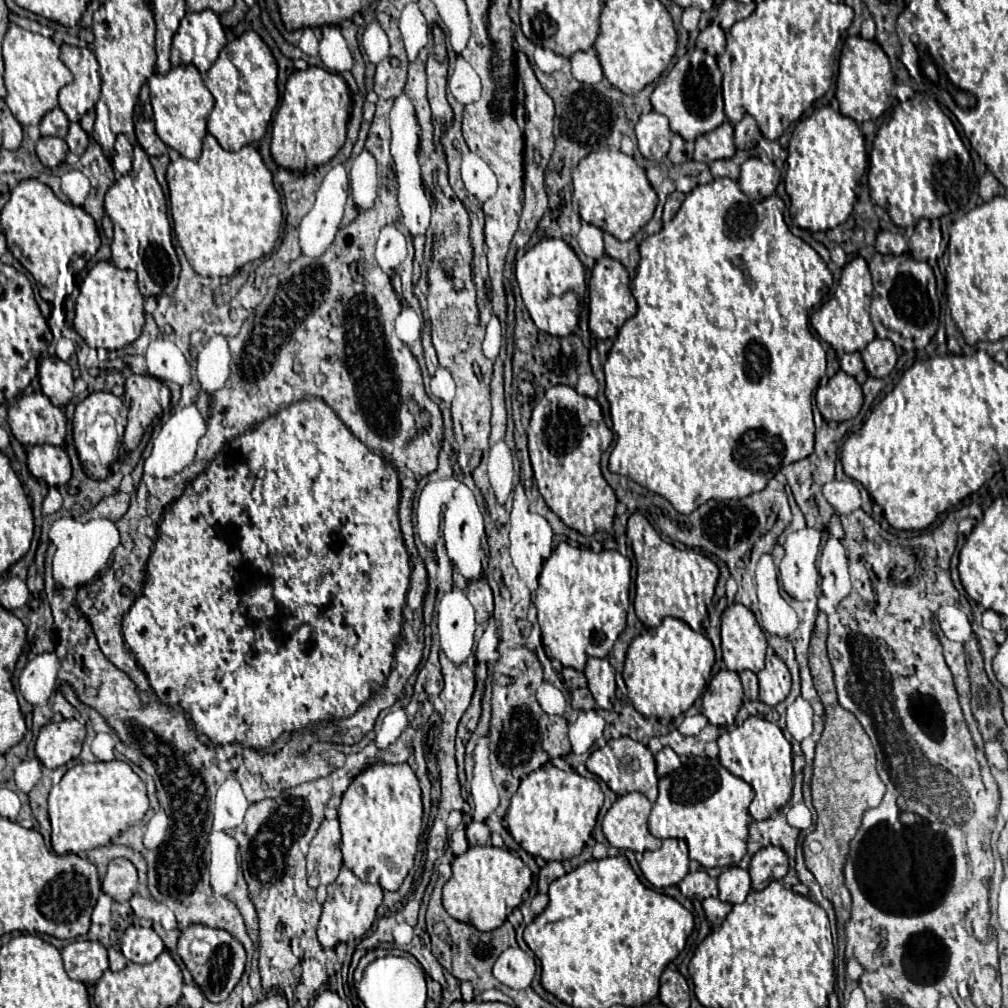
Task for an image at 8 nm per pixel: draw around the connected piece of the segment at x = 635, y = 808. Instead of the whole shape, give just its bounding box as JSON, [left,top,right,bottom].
[603,792,662,852]

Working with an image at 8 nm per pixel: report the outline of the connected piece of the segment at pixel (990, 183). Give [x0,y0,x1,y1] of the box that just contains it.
[979,170,999,202]

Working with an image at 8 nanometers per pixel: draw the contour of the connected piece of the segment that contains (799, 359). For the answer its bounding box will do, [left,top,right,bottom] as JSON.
[603,178,834,514]

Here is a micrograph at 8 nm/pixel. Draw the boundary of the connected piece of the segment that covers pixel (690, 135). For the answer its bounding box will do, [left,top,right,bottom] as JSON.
[651,50,727,140]

